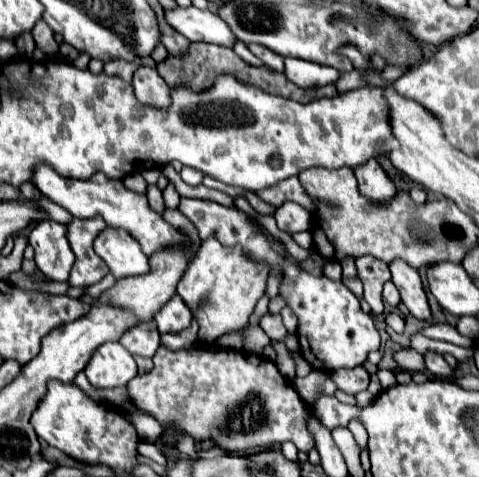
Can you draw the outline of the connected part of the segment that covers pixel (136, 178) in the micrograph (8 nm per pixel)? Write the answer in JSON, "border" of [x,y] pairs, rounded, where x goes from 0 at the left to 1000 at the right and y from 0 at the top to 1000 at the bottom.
{"border":[[[280,363],[280,365],[267,365],[257,375],[257,386],[288,405],[303,405],[307,394],[307,384],[299,375],[296,367],[292,363]]]}

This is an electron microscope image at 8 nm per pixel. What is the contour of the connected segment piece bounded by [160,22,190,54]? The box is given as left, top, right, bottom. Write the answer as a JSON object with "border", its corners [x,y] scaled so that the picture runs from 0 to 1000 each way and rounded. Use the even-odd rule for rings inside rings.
{"border":[[[334,50],[338,63],[338,92],[347,96],[347,105],[355,113],[376,113],[380,101],[392,101],[397,84],[384,84],[384,75],[376,75],[376,67],[363,67],[359,59],[351,59],[351,50]]]}

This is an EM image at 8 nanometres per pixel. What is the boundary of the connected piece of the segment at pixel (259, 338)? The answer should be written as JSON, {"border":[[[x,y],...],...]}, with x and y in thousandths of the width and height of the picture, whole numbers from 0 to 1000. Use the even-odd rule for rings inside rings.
{"border":[[[530,683],[514,696],[514,713],[509,713],[509,734],[522,738],[522,734],[534,734],[534,742],[543,742],[543,734],[564,721],[564,709],[543,692],[543,683]]]}

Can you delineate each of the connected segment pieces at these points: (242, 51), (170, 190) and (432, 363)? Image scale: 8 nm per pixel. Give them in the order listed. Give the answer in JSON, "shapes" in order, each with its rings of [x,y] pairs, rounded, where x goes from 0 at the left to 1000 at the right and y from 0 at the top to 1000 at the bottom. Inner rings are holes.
{"shapes":[[[[493,88],[493,92],[489,92],[489,109],[493,109],[505,126],[514,126],[518,134],[526,134],[526,138],[543,138],[543,134],[547,134],[547,130],[518,105],[518,96],[514,96],[509,88]]],[[[353,384],[338,400],[342,426],[347,436],[367,436],[376,423],[378,411],[367,400],[365,390]]],[[[894,734],[894,738],[885,742],[885,763],[889,763],[889,776],[894,776],[898,784],[914,788],[914,792],[931,792],[931,788],[944,784],[944,771],[927,759],[923,742],[914,742],[914,738],[906,738],[906,734]]]]}

